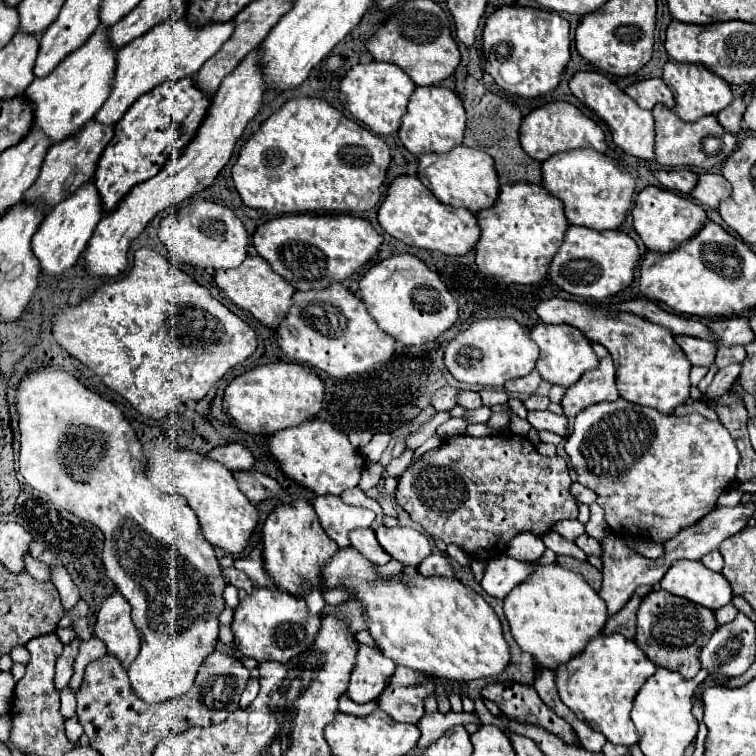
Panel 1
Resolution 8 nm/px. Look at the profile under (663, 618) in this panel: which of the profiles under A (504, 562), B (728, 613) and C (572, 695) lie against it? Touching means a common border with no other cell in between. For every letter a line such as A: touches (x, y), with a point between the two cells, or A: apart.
A: apart
B: touches (716, 618)
C: touches (645, 654)

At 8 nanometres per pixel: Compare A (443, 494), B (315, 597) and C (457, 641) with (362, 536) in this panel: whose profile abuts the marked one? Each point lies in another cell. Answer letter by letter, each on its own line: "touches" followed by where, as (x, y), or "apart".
A: apart
B: apart
C: touches (362, 555)

